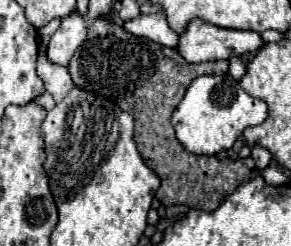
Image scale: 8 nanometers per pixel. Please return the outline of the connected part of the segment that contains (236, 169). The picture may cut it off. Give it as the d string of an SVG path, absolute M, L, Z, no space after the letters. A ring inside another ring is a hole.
M98 18L88 26L88 36L74 52L68 72L74 86L108 98L118 104L120 110L132 114L136 148L162 182L156 198L164 206L186 204L190 208L212 212L222 204L222 200L226 200L226 196L230 196L230 192L234 192L234 188L256 176L252 158L220 160L218 156L196 156L186 152L176 140L174 126L170 122L174 108L190 86L190 80L202 74L226 74L226 60L190 64L174 48L134 36L122 26L112 24L106 18Z

